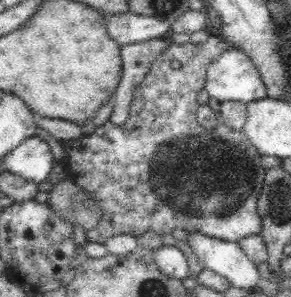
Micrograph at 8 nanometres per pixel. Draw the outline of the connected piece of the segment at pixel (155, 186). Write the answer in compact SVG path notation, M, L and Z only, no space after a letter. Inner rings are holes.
M213 33L204 44L191 41L176 44L170 41L150 63L144 78L138 83L124 124L112 124L108 118L87 135L65 141L48 137L55 150L54 163L62 164L68 177L80 180L80 186L102 205L103 219L92 233L86 235L86 242L105 244L114 235L129 234L138 238L148 231L172 235L176 228L228 242L238 242L250 234L261 232L261 218L256 208L266 172L260 163L261 154L243 130L230 128L226 124L209 129L200 125L194 115L194 109L199 104L197 94L205 86L208 66L231 48L220 34L215 36ZM72 152L80 154L80 174L69 170Z

